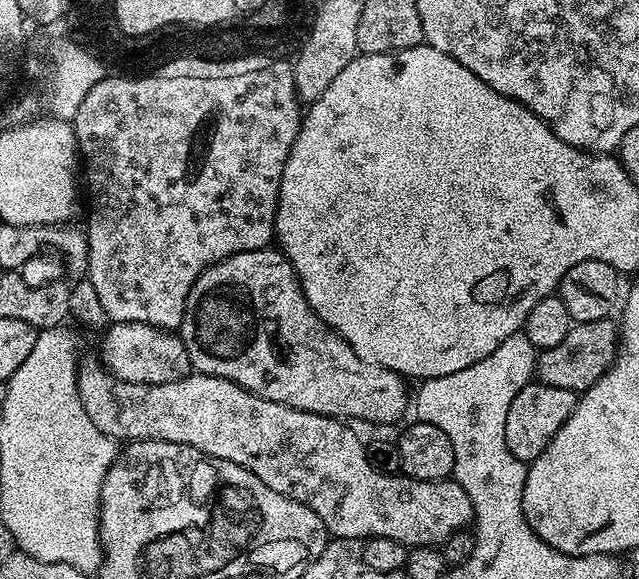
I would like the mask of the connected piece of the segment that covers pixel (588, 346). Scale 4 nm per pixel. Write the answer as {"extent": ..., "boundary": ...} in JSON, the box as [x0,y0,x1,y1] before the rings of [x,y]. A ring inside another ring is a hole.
{"extent":[534,318,618,392],"boundary":[[[601,318],[600,320],[579,322],[571,325],[568,336],[564,336],[564,340],[560,340],[560,344],[556,344],[556,348],[548,348],[537,355],[534,363],[534,373],[537,381],[548,384],[552,388],[564,388],[575,392],[587,390],[614,361],[617,345],[618,327],[610,318]]]}

